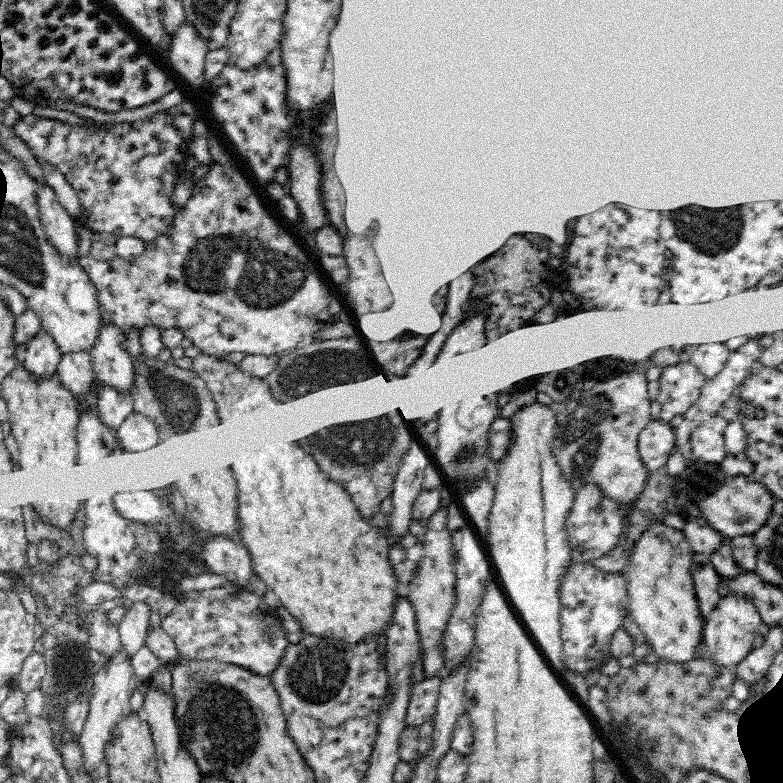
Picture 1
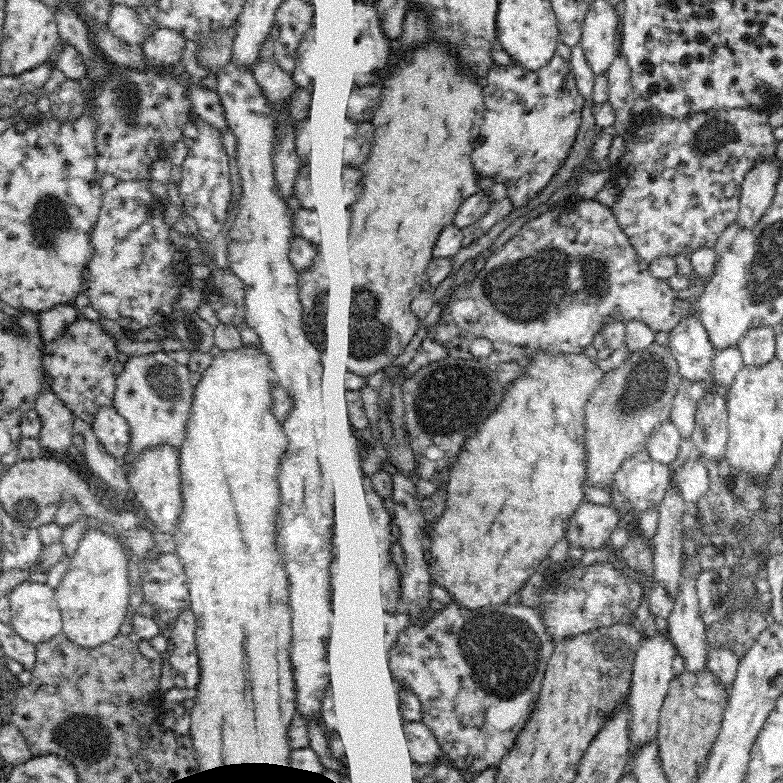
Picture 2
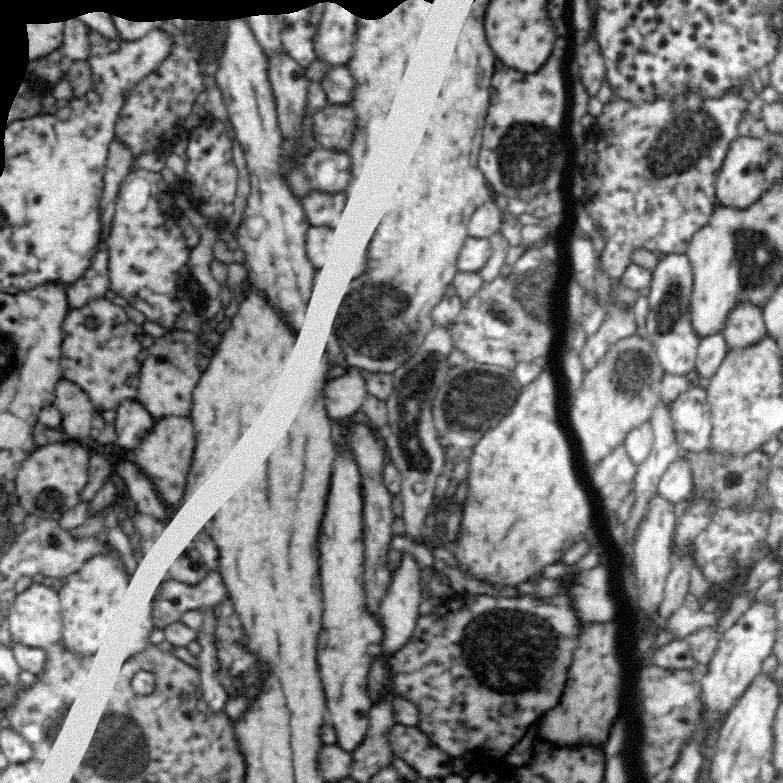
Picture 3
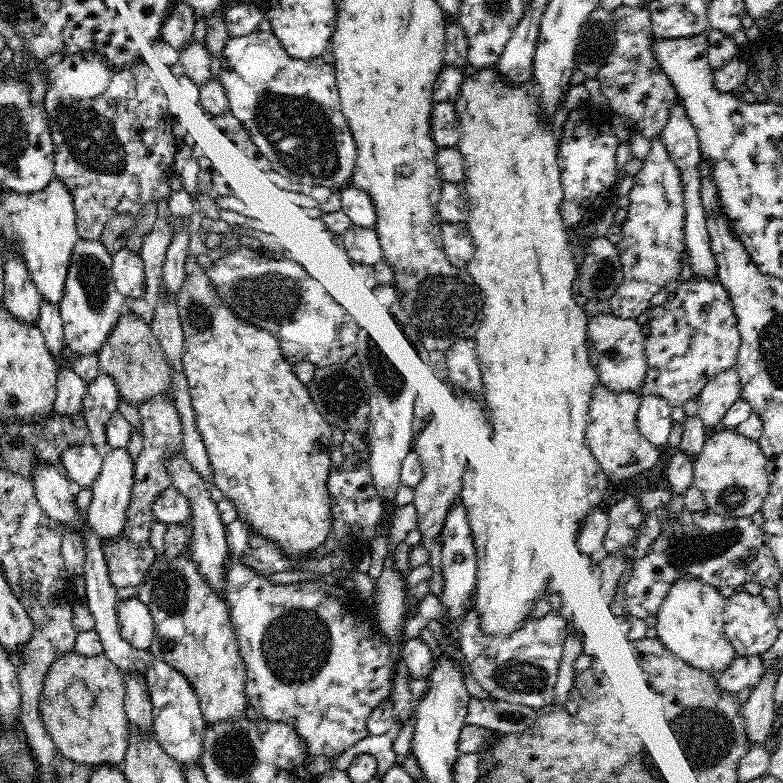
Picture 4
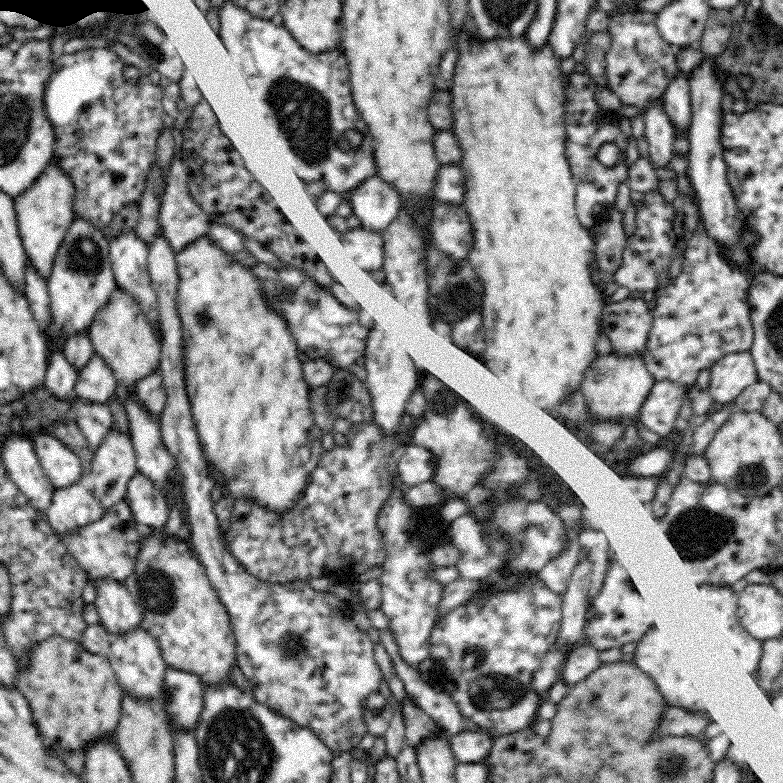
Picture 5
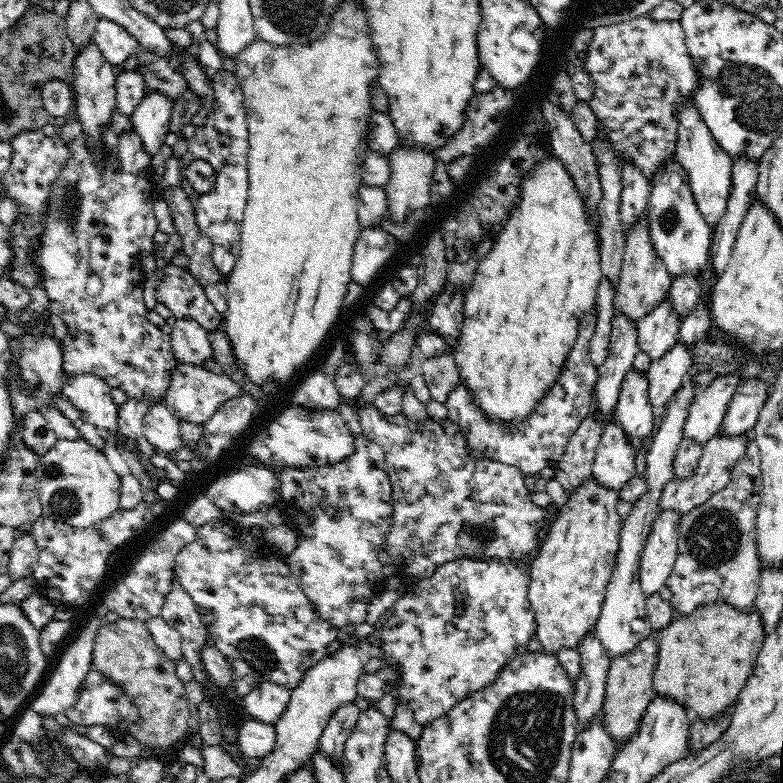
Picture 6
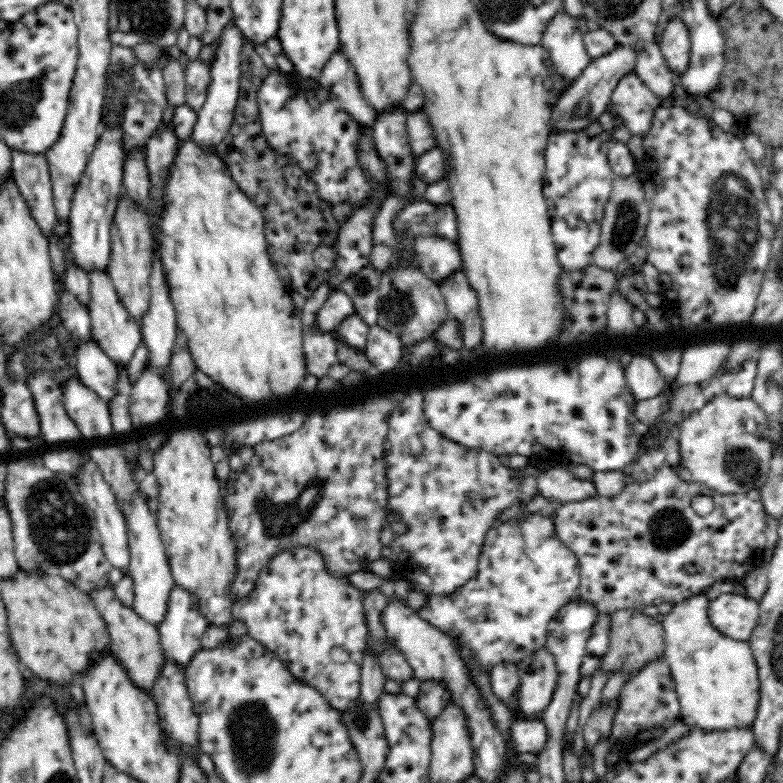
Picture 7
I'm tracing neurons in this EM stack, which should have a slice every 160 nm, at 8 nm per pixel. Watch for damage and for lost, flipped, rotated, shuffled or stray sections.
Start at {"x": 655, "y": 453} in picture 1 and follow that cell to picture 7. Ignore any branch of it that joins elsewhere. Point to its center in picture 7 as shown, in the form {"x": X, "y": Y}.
{"x": 643, "y": 377}

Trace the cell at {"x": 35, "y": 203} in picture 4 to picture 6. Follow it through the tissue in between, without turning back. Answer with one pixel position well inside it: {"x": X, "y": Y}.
{"x": 708, "y": 168}

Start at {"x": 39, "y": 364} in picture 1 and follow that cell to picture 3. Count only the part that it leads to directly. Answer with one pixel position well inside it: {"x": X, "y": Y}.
{"x": 745, "y": 326}

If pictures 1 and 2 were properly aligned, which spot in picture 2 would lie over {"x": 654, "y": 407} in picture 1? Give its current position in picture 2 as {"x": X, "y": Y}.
{"x": 105, "y": 391}

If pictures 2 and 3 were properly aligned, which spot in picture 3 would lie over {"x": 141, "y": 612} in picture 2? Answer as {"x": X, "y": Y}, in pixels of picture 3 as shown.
{"x": 170, "y": 616}

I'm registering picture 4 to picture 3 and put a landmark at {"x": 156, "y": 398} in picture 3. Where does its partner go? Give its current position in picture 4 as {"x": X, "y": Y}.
{"x": 635, "y": 397}

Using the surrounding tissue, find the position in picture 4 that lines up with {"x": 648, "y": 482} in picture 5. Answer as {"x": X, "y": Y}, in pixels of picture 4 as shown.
{"x": 638, "y": 492}

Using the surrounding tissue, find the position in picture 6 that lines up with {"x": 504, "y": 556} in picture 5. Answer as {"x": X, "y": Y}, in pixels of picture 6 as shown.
{"x": 246, "y": 530}

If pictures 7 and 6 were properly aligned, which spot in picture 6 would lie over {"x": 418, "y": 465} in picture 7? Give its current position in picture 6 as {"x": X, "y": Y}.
{"x": 349, "y": 487}

